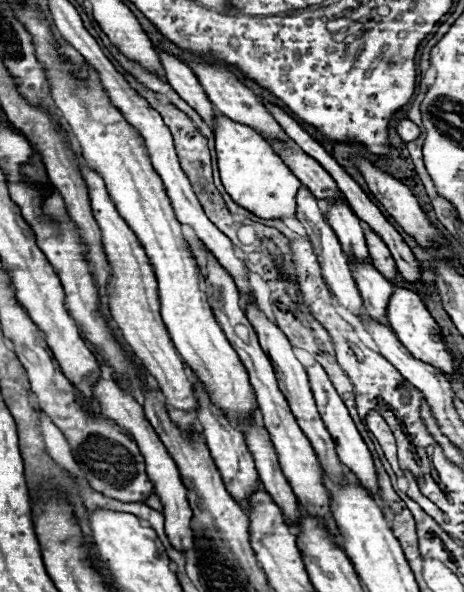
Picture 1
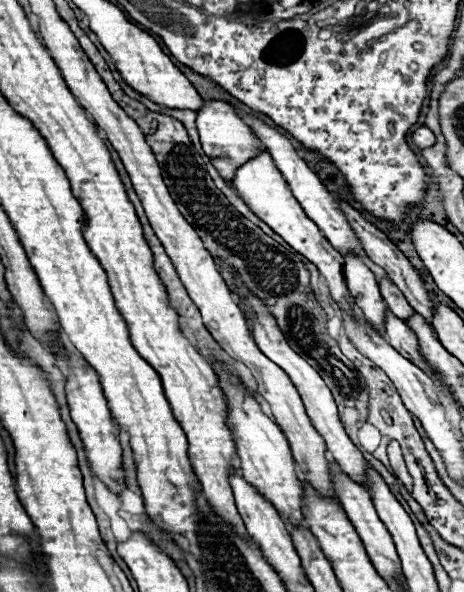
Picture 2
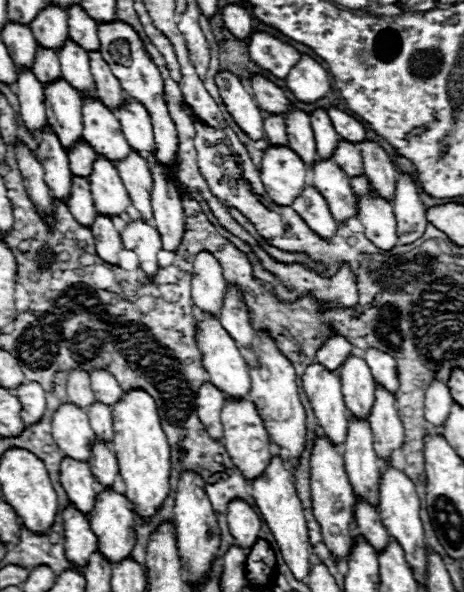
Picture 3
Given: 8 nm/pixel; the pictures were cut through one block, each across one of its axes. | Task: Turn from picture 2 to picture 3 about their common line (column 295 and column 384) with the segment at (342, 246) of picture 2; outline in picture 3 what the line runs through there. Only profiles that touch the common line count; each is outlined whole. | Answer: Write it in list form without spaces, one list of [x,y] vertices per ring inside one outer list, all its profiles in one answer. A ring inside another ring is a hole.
[[[364,140],[358,144],[364,160],[364,172],[370,178],[372,186],[392,202],[394,190],[396,190],[396,168],[392,158],[386,154],[386,150],[372,140]]]

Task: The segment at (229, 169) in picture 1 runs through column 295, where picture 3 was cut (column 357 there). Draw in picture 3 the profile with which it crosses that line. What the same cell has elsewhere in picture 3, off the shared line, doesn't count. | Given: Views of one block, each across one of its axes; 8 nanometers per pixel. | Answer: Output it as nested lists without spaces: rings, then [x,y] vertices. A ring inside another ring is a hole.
[[[366,174],[350,178],[352,190],[358,198],[358,220],[364,224],[364,234],[378,248],[388,250],[398,242],[396,236],[396,216],[392,204],[378,194],[372,194],[370,180]]]

